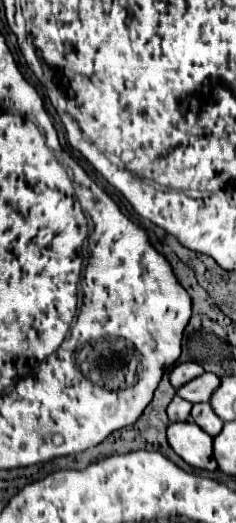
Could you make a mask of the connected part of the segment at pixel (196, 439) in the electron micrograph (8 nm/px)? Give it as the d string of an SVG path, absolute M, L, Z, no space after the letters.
M174 422L168 426L168 442L172 450L190 466L216 470L212 456L212 436L194 422Z

